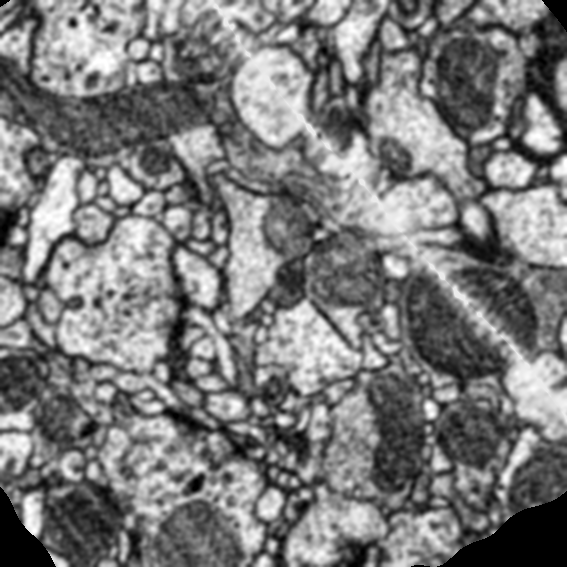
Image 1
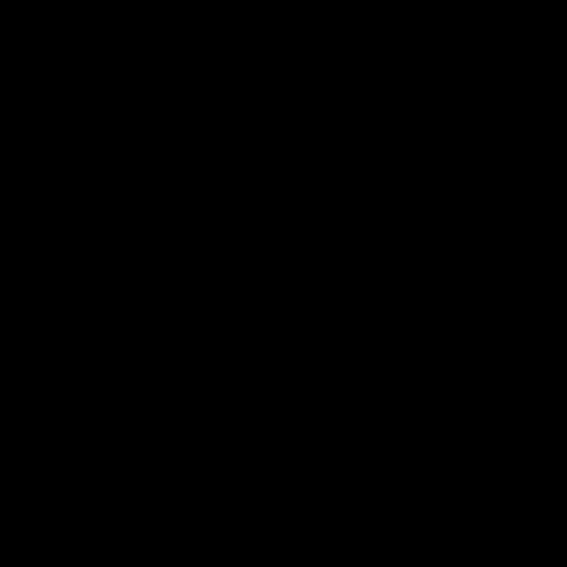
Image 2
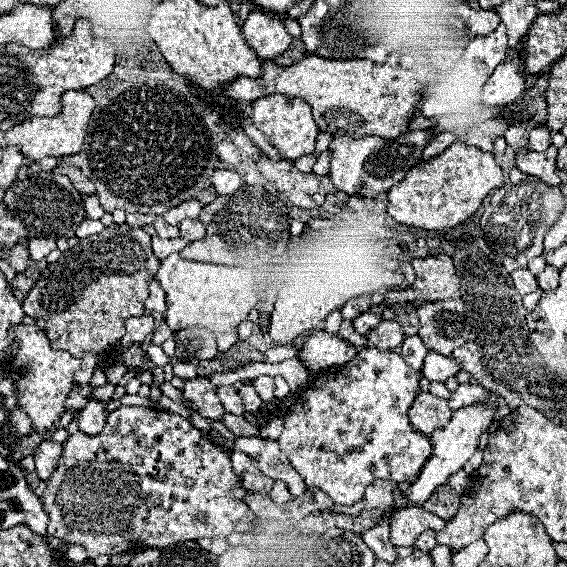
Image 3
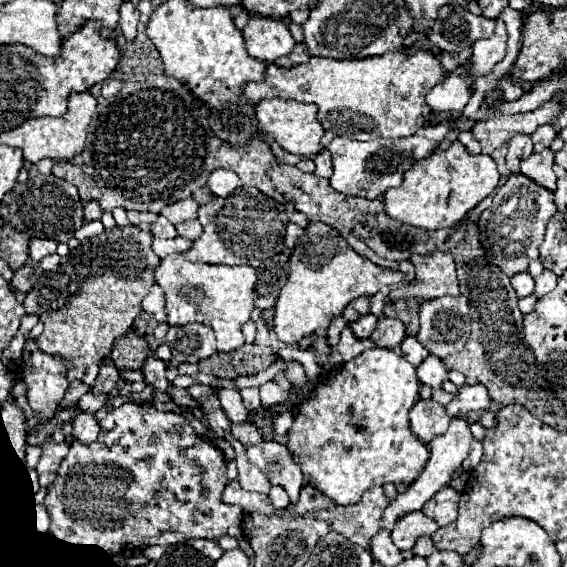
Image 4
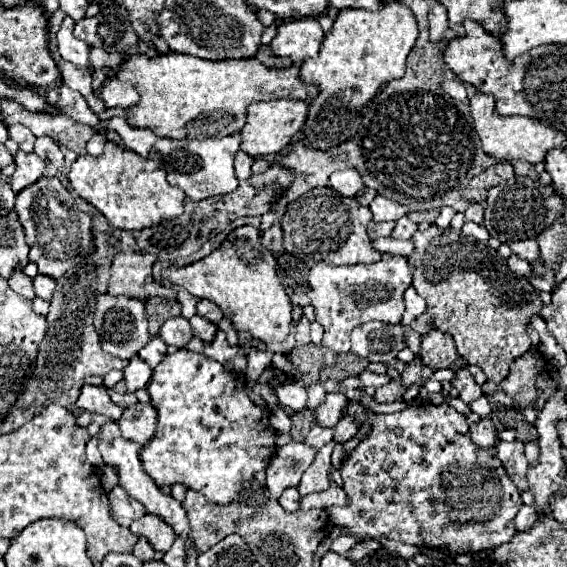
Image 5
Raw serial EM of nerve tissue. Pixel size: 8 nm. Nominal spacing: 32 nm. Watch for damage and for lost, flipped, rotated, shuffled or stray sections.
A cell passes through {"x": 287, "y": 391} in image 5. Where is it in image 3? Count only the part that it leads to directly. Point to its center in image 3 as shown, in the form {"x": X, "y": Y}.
{"x": 264, "y": 386}

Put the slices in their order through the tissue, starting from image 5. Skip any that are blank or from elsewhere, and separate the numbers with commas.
5, 4, 3, 1

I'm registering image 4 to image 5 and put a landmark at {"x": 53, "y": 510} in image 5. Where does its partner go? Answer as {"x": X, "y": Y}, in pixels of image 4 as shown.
{"x": 513, "y": 510}

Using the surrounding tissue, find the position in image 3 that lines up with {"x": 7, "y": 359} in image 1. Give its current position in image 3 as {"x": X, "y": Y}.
{"x": 361, "y": 555}

